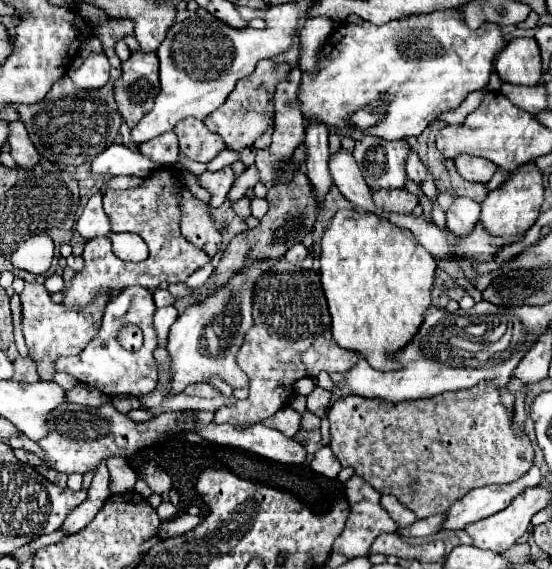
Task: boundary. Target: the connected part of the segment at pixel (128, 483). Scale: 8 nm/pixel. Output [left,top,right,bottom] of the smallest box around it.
[108,458,136,494]

